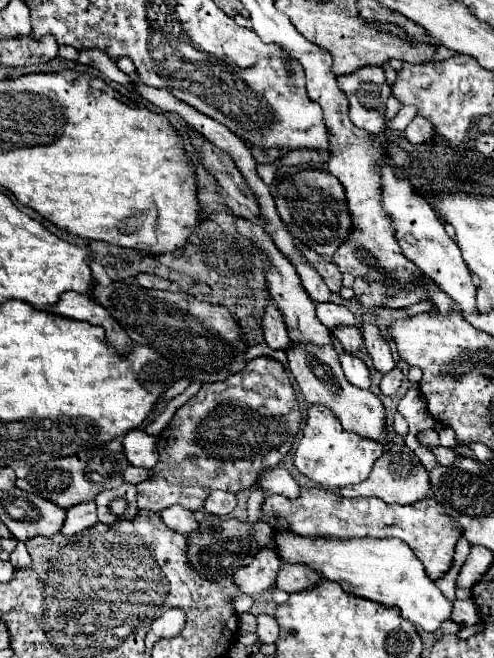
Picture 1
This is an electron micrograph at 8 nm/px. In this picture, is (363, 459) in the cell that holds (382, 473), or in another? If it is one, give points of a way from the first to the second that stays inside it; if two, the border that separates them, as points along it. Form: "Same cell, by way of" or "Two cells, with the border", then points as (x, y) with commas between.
Two cells, with the border (341, 489), (366, 480), (374, 468), (375, 462), (383, 455), (386, 447)

